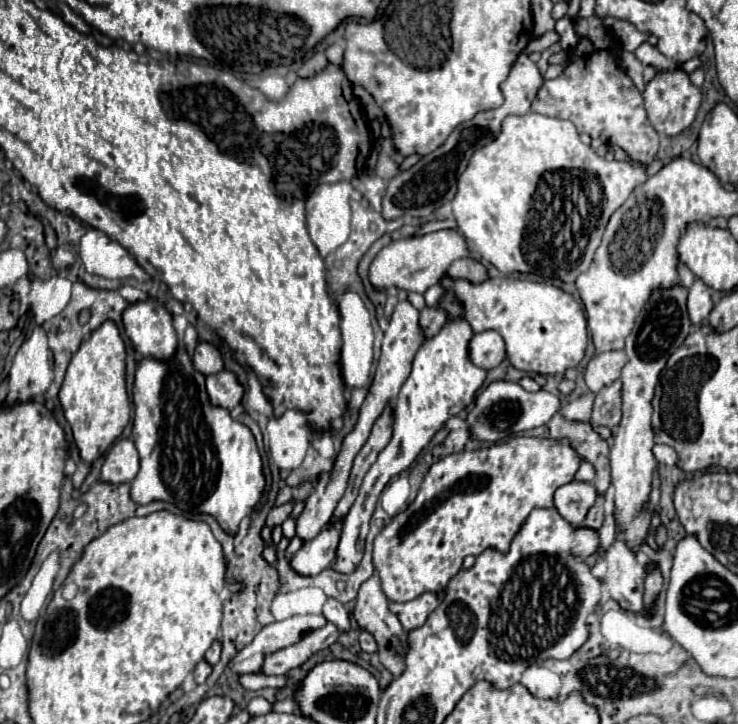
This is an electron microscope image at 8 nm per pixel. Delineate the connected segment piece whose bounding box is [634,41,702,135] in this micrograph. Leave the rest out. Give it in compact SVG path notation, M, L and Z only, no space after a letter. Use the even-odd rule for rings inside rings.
M644 41L634 53L636 53L636 57L644 65L652 65L652 67L658 69L658 75L648 83L648 87L642 93L644 107L646 107L646 113L648 113L648 119L650 119L652 127L658 133L664 133L664 135L678 135L680 131L684 131L686 127L690 127L692 121L694 121L694 117L696 117L696 111L698 111L700 101L702 101L700 89L690 83L690 79L688 79L688 75L684 71L676 69L676 63L672 59L664 57L648 41Z

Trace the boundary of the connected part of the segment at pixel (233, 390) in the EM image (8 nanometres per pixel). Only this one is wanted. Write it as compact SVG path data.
M222 371L206 377L206 393L210 397L210 403L224 409L234 409L242 399L242 385L236 381L234 373Z

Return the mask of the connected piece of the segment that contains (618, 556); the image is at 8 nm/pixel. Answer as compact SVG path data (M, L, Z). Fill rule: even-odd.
M616 539L610 551L604 553L604 559L608 561L608 571L604 577L608 595L626 611L642 611L646 577L644 565L636 561L636 555L620 539Z

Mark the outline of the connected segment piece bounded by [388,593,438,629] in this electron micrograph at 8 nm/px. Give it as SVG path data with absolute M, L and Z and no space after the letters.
M422 593L422 597L416 597L414 601L406 601L406 603L396 603L396 601L388 603L388 609L394 615L398 615L404 629L416 629L424 625L424 621L436 607L438 607L438 599L434 593Z

